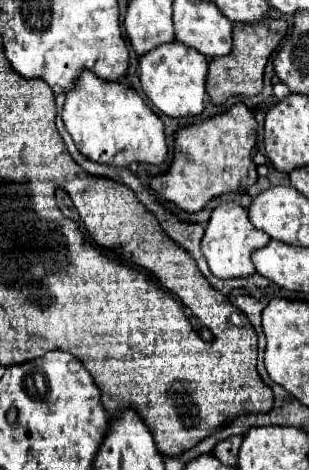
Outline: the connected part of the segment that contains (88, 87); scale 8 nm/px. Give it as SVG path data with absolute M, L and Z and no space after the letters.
M90 70L82 72L78 84L66 94L62 120L76 148L94 162L128 168L132 162L162 164L168 156L164 124L144 100L122 82L104 82Z

